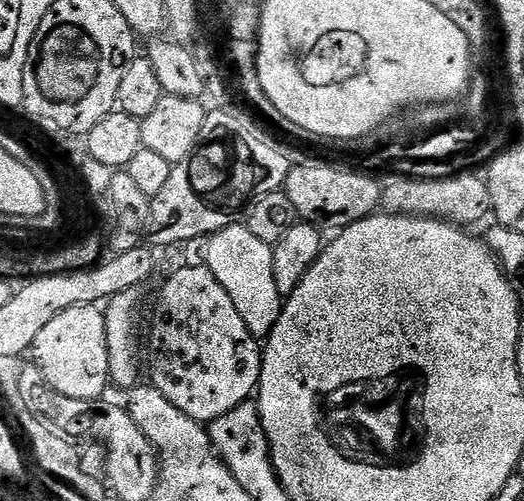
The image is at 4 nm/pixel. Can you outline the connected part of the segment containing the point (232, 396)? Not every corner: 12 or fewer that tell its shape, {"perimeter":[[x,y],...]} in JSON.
{"perimeter":[[208,266],[166,280],[147,378],[208,424],[250,401],[262,343]]}

